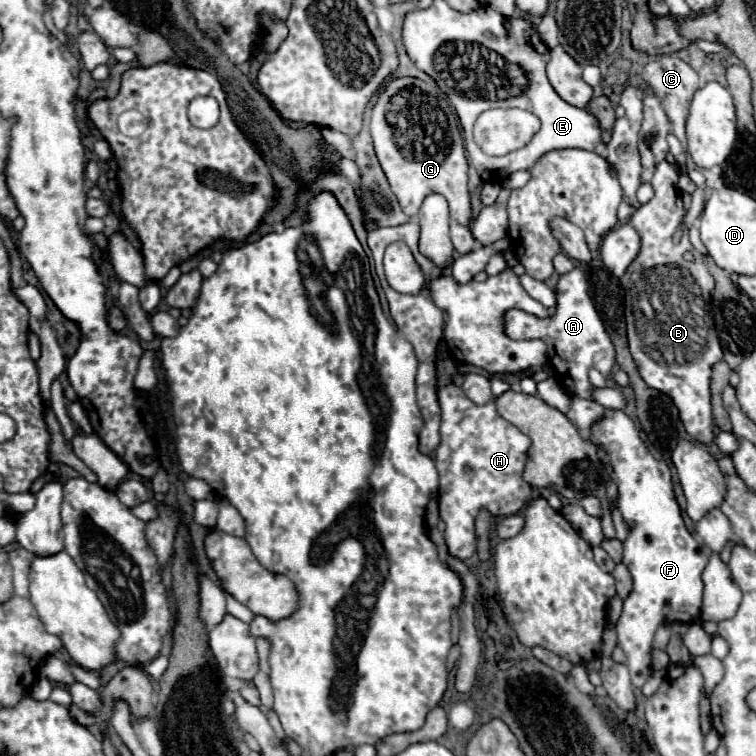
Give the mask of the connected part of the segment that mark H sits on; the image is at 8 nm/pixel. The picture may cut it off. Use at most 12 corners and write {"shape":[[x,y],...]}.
{"shape":[[439,389],[439,513],[449,555],[475,515],[517,513],[531,439],[495,403]]}

